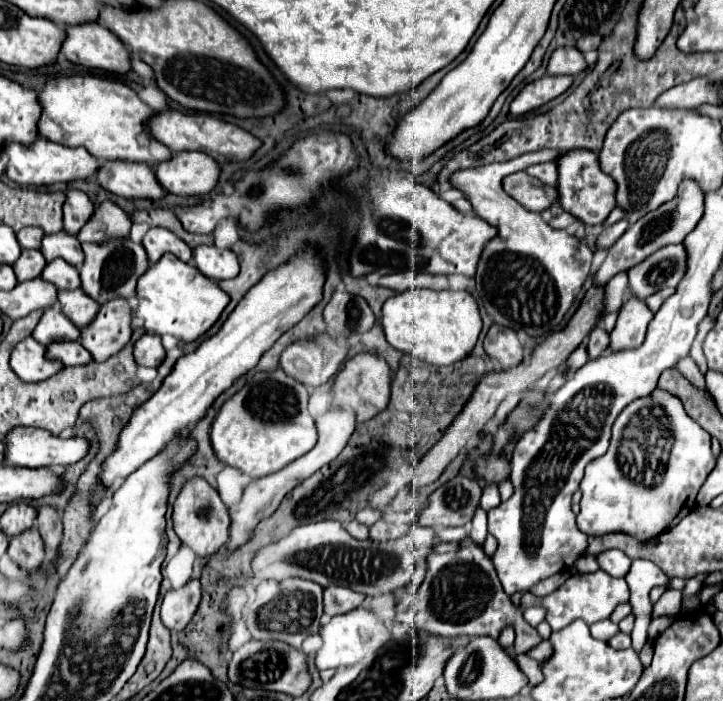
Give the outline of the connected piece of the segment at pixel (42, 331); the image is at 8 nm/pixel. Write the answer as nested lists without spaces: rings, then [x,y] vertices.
[[[53,306],[51,310],[45,310],[41,316],[41,322],[37,324],[33,338],[45,346],[51,342],[79,342],[79,328],[65,318],[65,314],[59,310],[59,306]]]

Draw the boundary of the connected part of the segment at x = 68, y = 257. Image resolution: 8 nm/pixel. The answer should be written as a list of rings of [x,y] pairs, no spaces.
[[[57,232],[43,238],[41,252],[47,262],[53,262],[55,258],[63,258],[67,264],[79,268],[83,264],[83,250],[75,236],[69,236],[65,232]]]

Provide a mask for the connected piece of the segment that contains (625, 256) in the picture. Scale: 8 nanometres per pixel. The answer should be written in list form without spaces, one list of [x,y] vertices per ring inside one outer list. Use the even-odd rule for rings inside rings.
[[[683,180],[679,184],[677,196],[671,202],[665,202],[663,206],[659,206],[653,212],[647,212],[639,222],[635,222],[633,226],[629,226],[627,232],[609,248],[607,258],[603,260],[601,268],[595,274],[595,282],[597,284],[605,284],[617,272],[629,270],[637,262],[643,262],[655,250],[659,250],[659,248],[663,248],[667,244],[679,244],[679,242],[683,242],[685,236],[697,226],[697,222],[701,220],[701,216],[703,216],[703,190],[701,190],[699,182],[695,182],[695,180]]]

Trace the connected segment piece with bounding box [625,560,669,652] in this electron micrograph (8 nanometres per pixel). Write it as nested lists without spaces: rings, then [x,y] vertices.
[[[633,560],[633,566],[631,566],[629,574],[625,576],[625,580],[631,590],[629,604],[631,604],[631,610],[635,616],[635,628],[631,632],[633,650],[641,652],[643,644],[647,642],[647,628],[651,622],[651,612],[653,612],[649,592],[653,586],[663,586],[667,590],[669,576],[663,574],[663,570],[659,570],[659,566],[655,566],[649,560]]]

